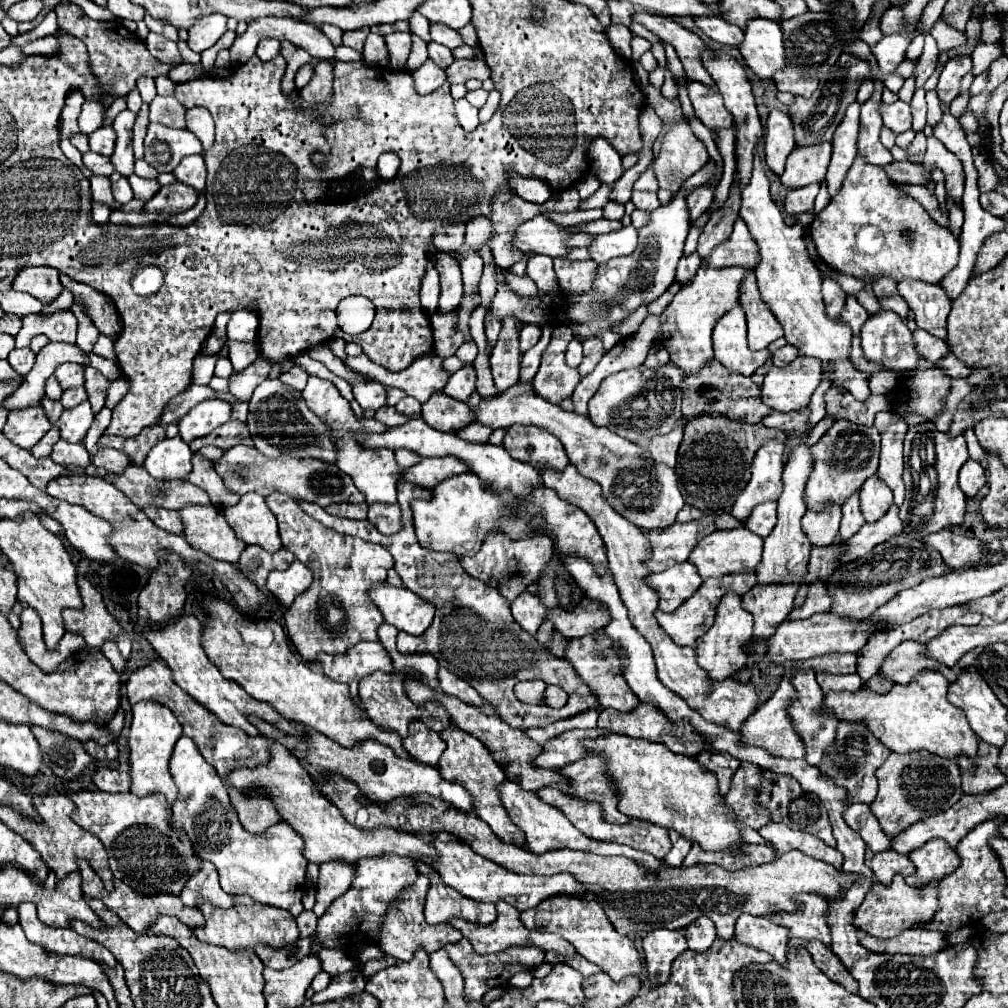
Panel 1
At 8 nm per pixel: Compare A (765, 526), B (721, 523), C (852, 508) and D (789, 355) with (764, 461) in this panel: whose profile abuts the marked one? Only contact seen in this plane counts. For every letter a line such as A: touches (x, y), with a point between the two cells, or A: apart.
A: touches (756, 506)
B: touches (734, 517)
C: apart
D: apart

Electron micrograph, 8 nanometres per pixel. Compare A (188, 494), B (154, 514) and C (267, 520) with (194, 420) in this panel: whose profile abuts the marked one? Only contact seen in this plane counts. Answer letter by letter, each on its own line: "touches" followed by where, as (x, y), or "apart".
A: apart
B: apart
C: apart

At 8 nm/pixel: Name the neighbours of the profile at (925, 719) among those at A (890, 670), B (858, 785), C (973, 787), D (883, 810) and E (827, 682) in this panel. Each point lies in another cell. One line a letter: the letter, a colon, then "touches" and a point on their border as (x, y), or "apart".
A: touches (921, 672)
B: touches (870, 732)
C: touches (970, 757)
D: touches (940, 756)
E: touches (844, 690)

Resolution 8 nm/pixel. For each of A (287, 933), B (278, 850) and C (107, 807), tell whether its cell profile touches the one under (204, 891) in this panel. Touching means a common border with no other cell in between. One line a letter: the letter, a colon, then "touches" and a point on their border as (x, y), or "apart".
A: touches (216, 905)
B: touches (218, 877)
C: touches (189, 877)

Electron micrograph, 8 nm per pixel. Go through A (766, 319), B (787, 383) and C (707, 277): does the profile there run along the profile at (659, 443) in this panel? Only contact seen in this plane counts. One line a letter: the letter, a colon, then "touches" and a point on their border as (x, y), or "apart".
A: apart
B: apart
C: apart

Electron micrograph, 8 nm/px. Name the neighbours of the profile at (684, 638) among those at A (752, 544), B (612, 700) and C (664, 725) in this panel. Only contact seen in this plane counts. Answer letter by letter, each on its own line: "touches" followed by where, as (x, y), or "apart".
A: touches (728, 573)
B: apart
C: apart

